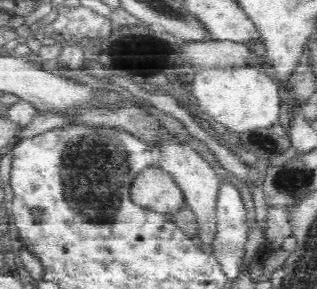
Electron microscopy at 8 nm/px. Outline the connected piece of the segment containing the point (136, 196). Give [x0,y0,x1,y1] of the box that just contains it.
[131,165,187,219]

